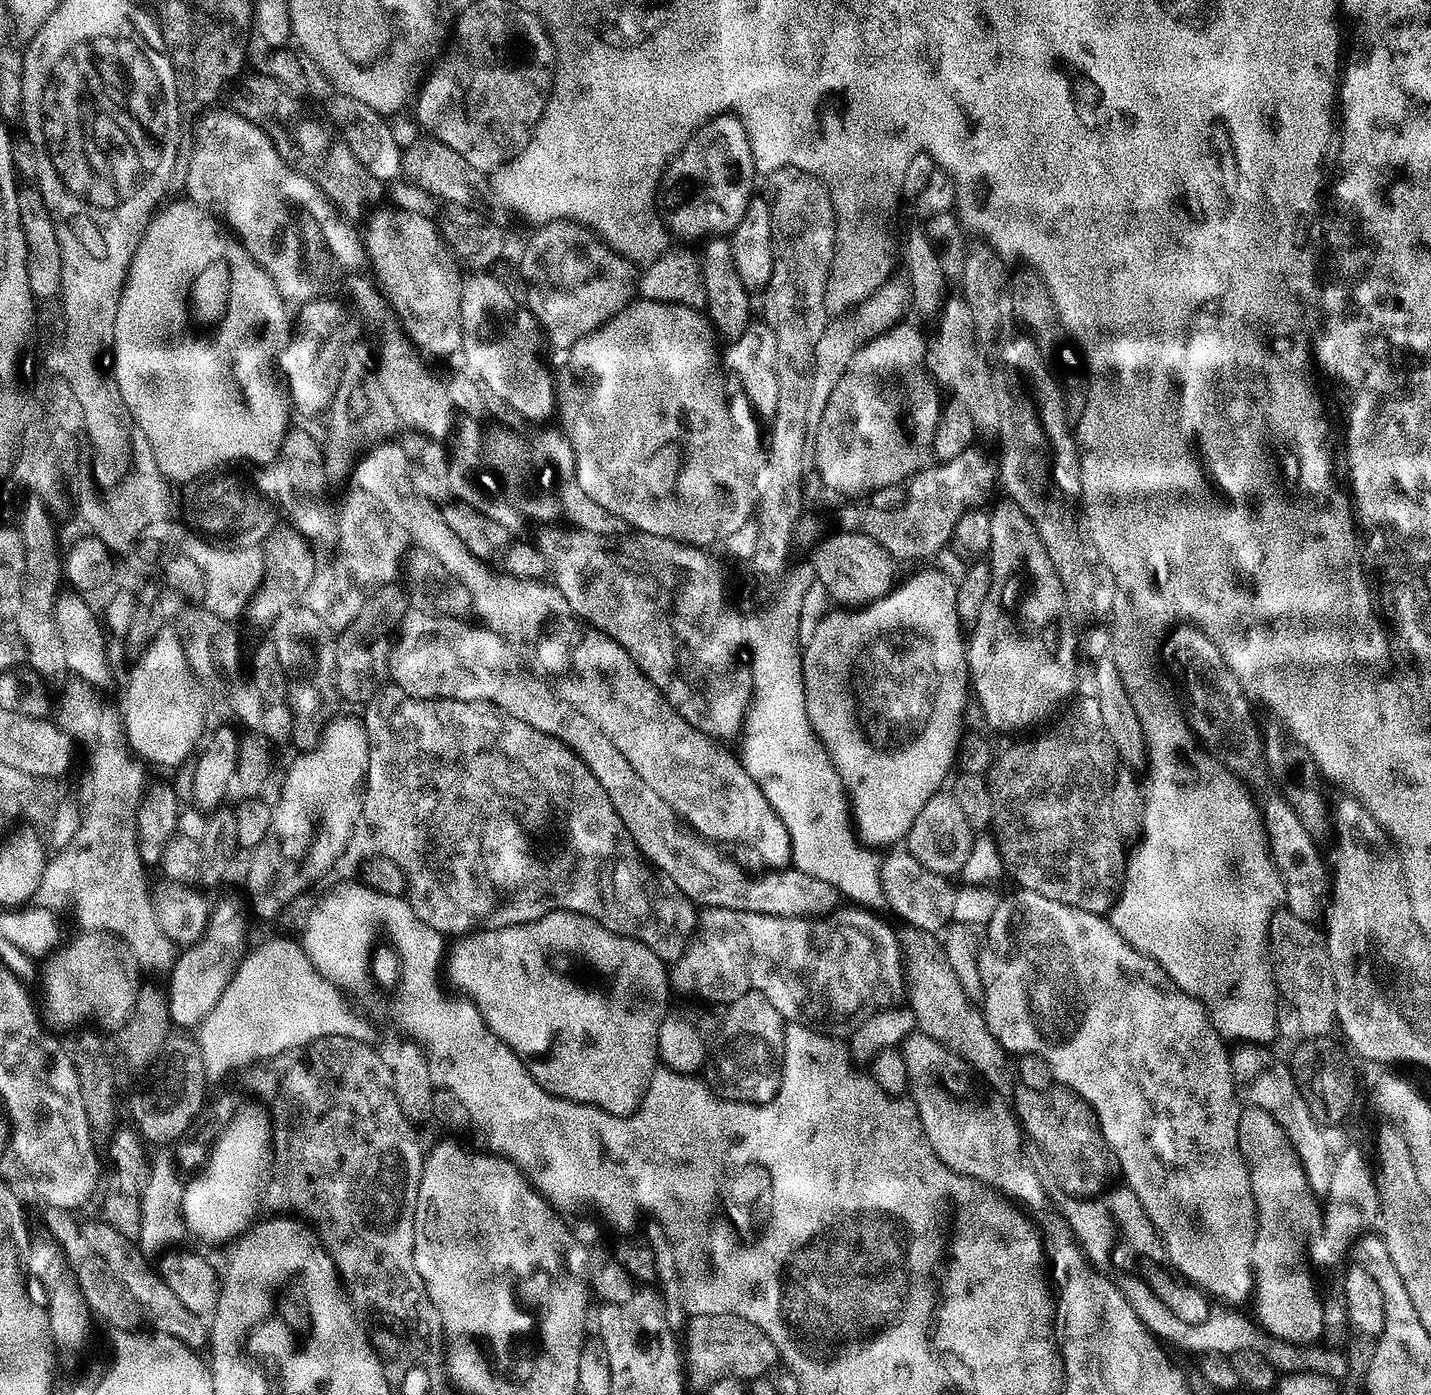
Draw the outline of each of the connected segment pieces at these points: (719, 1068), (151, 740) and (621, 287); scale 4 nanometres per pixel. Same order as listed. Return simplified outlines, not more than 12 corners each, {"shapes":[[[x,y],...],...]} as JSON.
{"shapes":[[[761,992],[732,1001],[706,1083],[721,1100],[771,1102],[784,1017]],[[172,627],[137,656],[122,707],[141,761],[172,770],[205,702]],[[587,224],[539,225],[523,299],[567,350],[633,303],[638,268]]]}

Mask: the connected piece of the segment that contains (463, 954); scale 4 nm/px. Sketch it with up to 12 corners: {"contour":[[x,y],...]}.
{"contour":[[577,912],[477,930],[447,977],[542,1090],[611,1116],[670,972]]}

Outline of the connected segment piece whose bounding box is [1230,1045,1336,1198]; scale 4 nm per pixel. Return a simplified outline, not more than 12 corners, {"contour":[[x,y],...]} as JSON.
{"contour":[[1267,1047],[1230,1056],[1239,1099],[1282,1126],[1310,1190],[1327,1197],[1334,1148],[1291,1067]]}

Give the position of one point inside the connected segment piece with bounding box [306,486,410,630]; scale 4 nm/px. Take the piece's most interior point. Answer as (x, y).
(372, 547)

